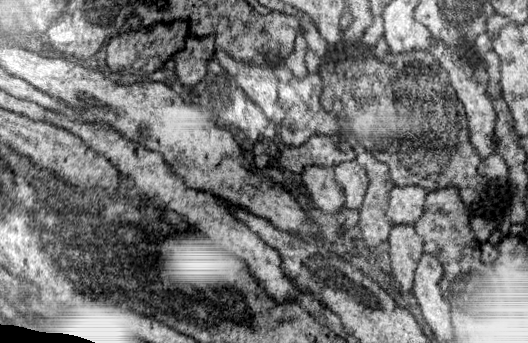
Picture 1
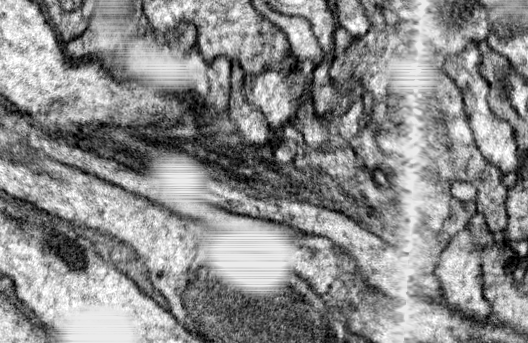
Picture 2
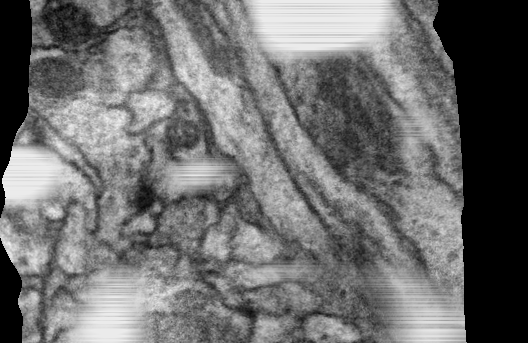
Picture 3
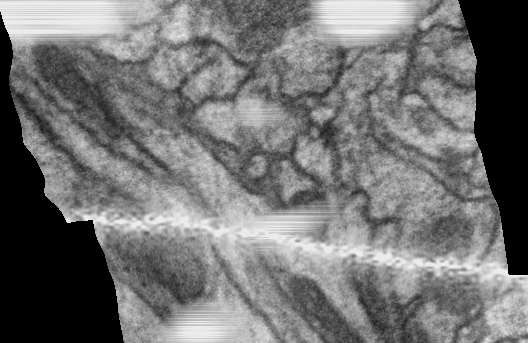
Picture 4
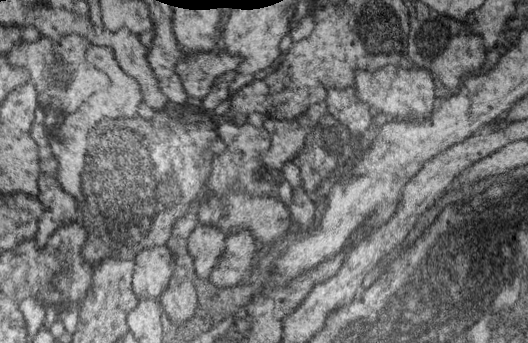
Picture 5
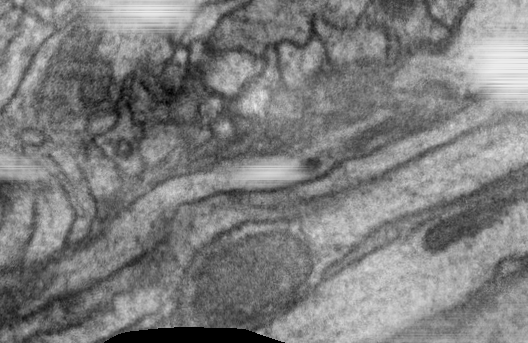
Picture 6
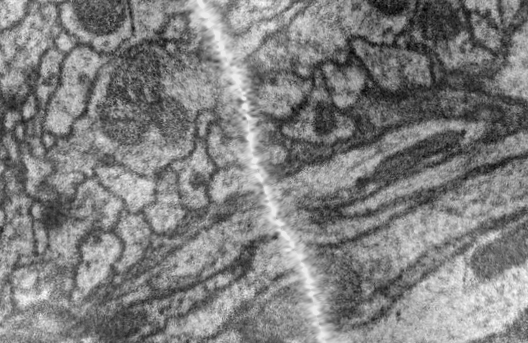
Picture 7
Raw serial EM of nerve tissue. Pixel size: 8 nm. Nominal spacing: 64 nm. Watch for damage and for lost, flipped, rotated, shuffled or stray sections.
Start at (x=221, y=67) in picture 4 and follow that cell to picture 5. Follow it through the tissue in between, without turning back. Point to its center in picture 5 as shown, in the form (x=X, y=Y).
(x=206, y=244)

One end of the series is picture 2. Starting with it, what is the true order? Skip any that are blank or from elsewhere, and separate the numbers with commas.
2, 6, 7, 4, 3, 1, 5

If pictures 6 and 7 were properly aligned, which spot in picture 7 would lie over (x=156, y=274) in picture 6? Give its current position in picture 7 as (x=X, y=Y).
(x=207, y=300)

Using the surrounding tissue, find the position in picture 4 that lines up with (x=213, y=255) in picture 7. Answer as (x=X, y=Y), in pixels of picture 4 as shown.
(x=151, y=133)

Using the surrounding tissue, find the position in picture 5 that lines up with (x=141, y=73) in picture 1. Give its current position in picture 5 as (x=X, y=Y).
(x=403, y=111)

